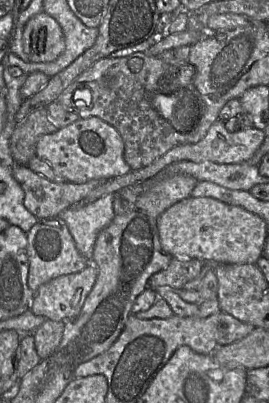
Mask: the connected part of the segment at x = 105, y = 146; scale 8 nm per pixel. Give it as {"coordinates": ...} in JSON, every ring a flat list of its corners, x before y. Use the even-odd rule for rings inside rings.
{"coordinates":[[98,117,78,119,51,134,39,137,36,156,50,164,67,182,83,184,90,180,109,180,131,171,124,160,124,142,118,131]]}

